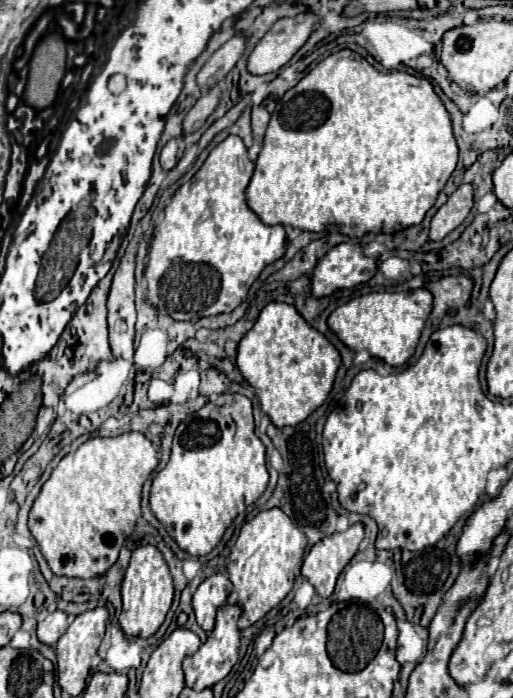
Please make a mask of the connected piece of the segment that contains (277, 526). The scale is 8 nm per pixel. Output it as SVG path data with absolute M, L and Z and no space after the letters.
M279 508L263 510L243 524L227 562L227 574L233 582L233 592L229 594L227 602L241 608L239 628L247 628L261 620L287 596L287 592L293 588L295 570L301 566L305 548L305 534Z

